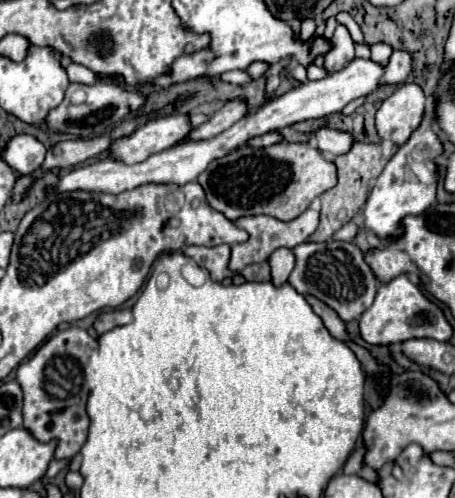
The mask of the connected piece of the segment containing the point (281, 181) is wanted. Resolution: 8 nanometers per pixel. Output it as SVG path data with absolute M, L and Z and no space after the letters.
M278 142L268 148L244 146L218 158L200 174L208 204L230 220L268 214L282 222L298 218L314 198L336 186L336 166L308 142Z

